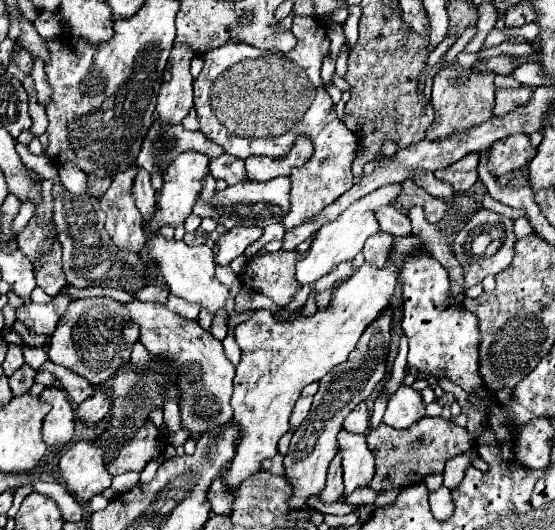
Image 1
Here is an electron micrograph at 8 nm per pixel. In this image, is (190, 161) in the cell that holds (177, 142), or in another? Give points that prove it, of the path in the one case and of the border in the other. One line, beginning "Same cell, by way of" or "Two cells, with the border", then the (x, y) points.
Two cells, with the border (162, 173), (183, 152), (196, 150), (210, 159)

